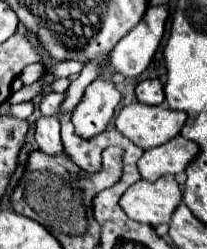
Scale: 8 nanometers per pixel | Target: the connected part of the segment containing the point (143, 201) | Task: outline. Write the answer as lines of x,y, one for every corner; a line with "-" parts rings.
165,175
153,183
137,181
121,197
121,209
135,221
157,227
169,223
173,211
181,203
181,191
173,175

